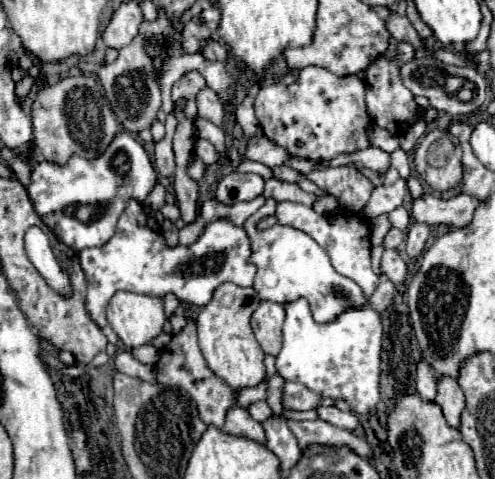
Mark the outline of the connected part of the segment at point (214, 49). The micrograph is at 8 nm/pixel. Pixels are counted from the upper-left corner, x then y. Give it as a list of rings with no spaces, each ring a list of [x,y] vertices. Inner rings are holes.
[[[208,40],[208,44],[202,48],[202,54],[208,58],[208,60],[220,60],[220,62],[224,62],[226,60],[226,48],[224,46],[220,46],[220,42],[216,42],[216,40]]]

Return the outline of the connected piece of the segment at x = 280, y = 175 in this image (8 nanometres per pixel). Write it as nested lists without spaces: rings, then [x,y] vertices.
[[[280,166],[280,168],[274,168],[274,178],[286,180],[286,182],[298,182],[298,180],[302,180],[302,174],[290,166]]]

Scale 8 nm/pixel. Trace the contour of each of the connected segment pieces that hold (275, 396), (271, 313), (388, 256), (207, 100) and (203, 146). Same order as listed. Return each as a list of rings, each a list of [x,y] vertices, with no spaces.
[[[274,374],[270,380],[268,380],[268,406],[272,408],[272,412],[276,416],[282,414],[282,404],[280,404],[280,396],[282,396],[282,384],[283,379],[280,374]]]
[[[260,302],[252,314],[252,330],[266,354],[276,356],[282,346],[282,324],[286,318],[284,304]]]
[[[386,250],[382,256],[380,268],[394,284],[404,284],[408,268],[406,268],[406,262],[402,260],[402,256],[398,254],[398,250]]]
[[[208,86],[202,88],[196,94],[196,104],[198,104],[198,116],[200,118],[206,118],[206,120],[214,122],[216,126],[222,124],[224,110],[222,110],[222,104],[220,104],[220,100],[212,88],[208,88]]]
[[[202,138],[196,140],[196,152],[194,152],[194,154],[196,154],[198,158],[202,158],[206,164],[214,164],[216,158],[218,158],[216,148],[214,148],[208,140],[202,140]]]

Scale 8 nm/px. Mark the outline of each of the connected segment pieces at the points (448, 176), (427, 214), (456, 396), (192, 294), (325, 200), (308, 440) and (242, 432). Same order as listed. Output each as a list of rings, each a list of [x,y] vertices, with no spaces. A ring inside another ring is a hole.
[[[430,130],[418,144],[414,166],[434,190],[450,190],[462,180],[462,148],[448,130]]]
[[[424,194],[414,200],[412,216],[416,222],[424,222],[430,226],[446,224],[452,228],[464,228],[472,222],[474,210],[478,208],[478,200],[466,194],[458,194],[454,198],[442,200],[432,194]]]
[[[442,378],[438,382],[436,404],[442,408],[446,424],[452,428],[460,428],[460,414],[464,410],[464,392],[458,382],[452,378]]]
[[[132,200],[128,204],[128,210],[124,210],[124,214],[120,216],[114,238],[102,248],[86,248],[80,252],[80,264],[88,280],[86,310],[90,318],[100,328],[104,328],[108,324],[108,300],[120,290],[158,298],[164,298],[168,292],[174,292],[180,300],[188,304],[206,306],[212,300],[214,290],[224,282],[232,282],[244,288],[254,284],[256,266],[248,262],[250,254],[252,248],[246,230],[224,218],[218,218],[212,224],[208,224],[190,248],[184,248],[180,244],[176,248],[170,248],[166,246],[162,232],[150,230],[146,226],[144,206]]]
[[[326,194],[326,196],[318,196],[312,208],[314,208],[318,214],[328,214],[328,212],[332,212],[336,206],[338,206],[338,200],[336,200],[334,196]]]
[[[288,420],[288,428],[296,436],[300,450],[306,450],[312,444],[326,446],[326,448],[344,448],[346,446],[366,460],[372,460],[372,456],[374,456],[370,444],[364,438],[360,438],[348,430],[340,430],[324,420],[314,420],[314,422]]]
[[[234,406],[228,412],[228,418],[226,418],[226,424],[224,424],[222,432],[232,434],[232,436],[242,436],[242,438],[254,440],[258,444],[266,444],[266,436],[264,436],[262,424],[256,422],[246,410],[242,410],[238,406]]]

